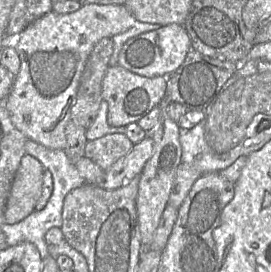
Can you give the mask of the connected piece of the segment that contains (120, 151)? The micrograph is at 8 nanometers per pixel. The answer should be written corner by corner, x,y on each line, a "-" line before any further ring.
108,134
87,142
85,145
85,157
105,171
127,155
133,146
134,144
126,134

